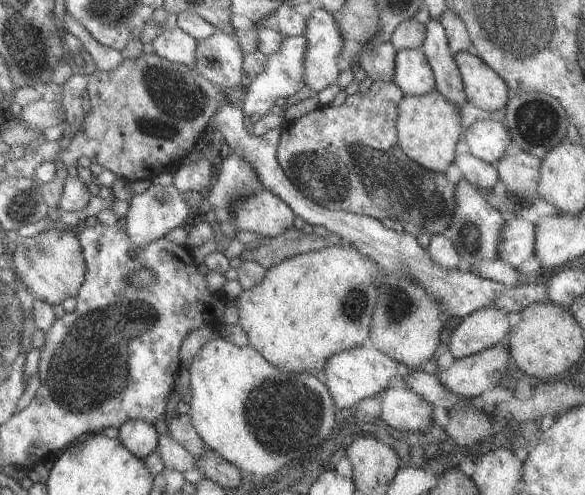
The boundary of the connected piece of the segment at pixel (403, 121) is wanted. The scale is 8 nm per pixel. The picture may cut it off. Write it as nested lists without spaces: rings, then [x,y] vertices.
[[[438,91],[404,95],[396,105],[395,131],[398,147],[411,161],[426,170],[443,173],[455,157],[455,147],[463,135],[460,109],[448,103]]]

